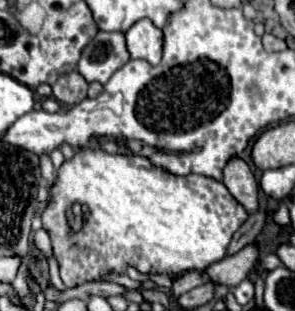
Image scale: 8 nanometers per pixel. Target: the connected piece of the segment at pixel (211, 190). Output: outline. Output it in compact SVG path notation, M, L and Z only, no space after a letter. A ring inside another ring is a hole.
M81 148L75 152L73 160L67 160L61 166L53 186L53 204L47 206L41 218L43 228L51 234L53 252L61 268L61 280L71 288L97 280L107 272L119 272L127 264L133 264L141 274L205 270L209 264L225 256L231 236L247 220L247 210L229 194L223 182L209 176L173 176L163 168L153 166L147 158L111 156L101 152L101 148ZM73 202L89 206L89 218L79 232L73 232L65 218L65 210Z

